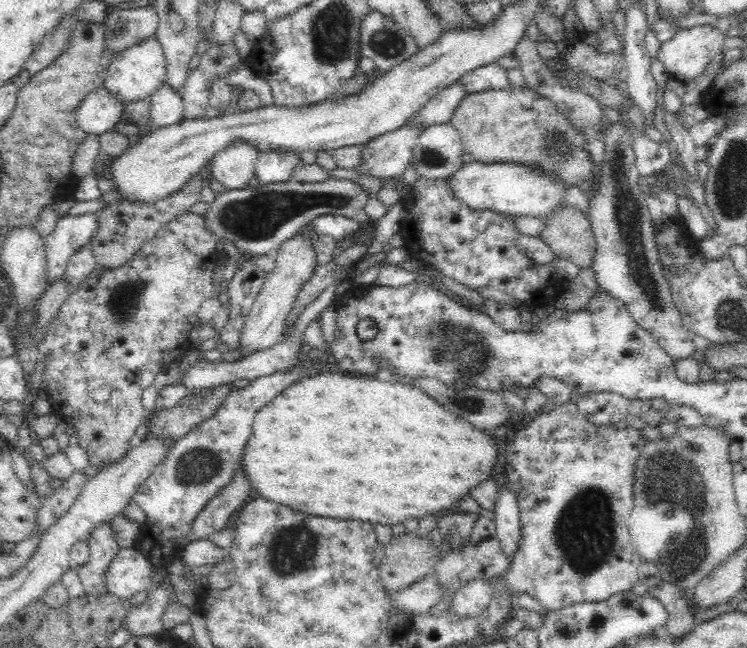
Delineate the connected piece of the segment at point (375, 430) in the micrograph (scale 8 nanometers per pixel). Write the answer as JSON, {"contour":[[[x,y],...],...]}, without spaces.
{"contour":[[[318,371],[307,376],[302,376],[290,386],[286,386],[280,394],[273,396],[272,400],[262,406],[251,425],[251,435],[248,436],[246,446],[242,450],[242,456],[239,461],[239,470],[248,476],[248,485],[254,490],[258,497],[296,508],[298,512],[304,514],[314,514],[314,516],[332,516],[340,520],[362,520],[374,525],[390,524],[395,525],[404,522],[406,518],[422,518],[426,514],[434,514],[444,508],[452,508],[456,500],[466,496],[470,488],[474,488],[478,482],[492,478],[490,470],[499,459],[496,456],[496,446],[490,436],[486,436],[481,429],[474,428],[468,420],[454,416],[446,412],[440,404],[436,404],[432,398],[424,396],[424,392],[414,385],[408,386],[408,383],[396,381],[384,381],[374,375],[360,376],[356,374],[330,373]]]}

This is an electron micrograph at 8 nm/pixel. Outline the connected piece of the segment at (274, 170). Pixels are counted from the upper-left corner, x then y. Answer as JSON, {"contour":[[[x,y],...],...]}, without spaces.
{"contour":[[[262,150],[256,159],[255,176],[260,185],[295,180],[298,163],[299,157],[292,150]]]}

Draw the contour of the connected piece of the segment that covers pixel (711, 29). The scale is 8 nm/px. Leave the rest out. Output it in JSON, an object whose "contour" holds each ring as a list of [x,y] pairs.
{"contour":[[[716,24],[699,25],[687,30],[678,30],[676,34],[661,44],[657,58],[662,62],[665,72],[677,83],[692,81],[700,76],[716,54],[720,54],[726,35],[718,30]]]}

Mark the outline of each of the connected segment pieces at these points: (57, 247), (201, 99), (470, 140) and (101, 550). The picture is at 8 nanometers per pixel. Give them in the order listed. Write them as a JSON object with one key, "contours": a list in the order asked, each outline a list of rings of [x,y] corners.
{"contours":[[[[96,213],[59,217],[52,232],[46,236],[46,280],[49,283],[62,278],[69,258],[90,242],[98,230]]],[[[233,41],[223,45],[210,44],[201,55],[198,66],[188,73],[182,94],[183,118],[194,120],[204,117],[206,107],[210,105],[214,78],[226,77],[240,61]]],[[[530,88],[468,93],[449,123],[458,131],[464,145],[463,152],[471,160],[537,166],[559,176],[570,186],[596,176],[594,163],[584,150],[588,144],[586,137],[570,125],[568,117],[564,117],[552,101]]],[[[110,523],[95,528],[87,541],[90,544],[90,560],[76,570],[85,594],[104,595],[107,591],[105,574],[121,548],[116,543],[116,536],[112,533]]]]}

